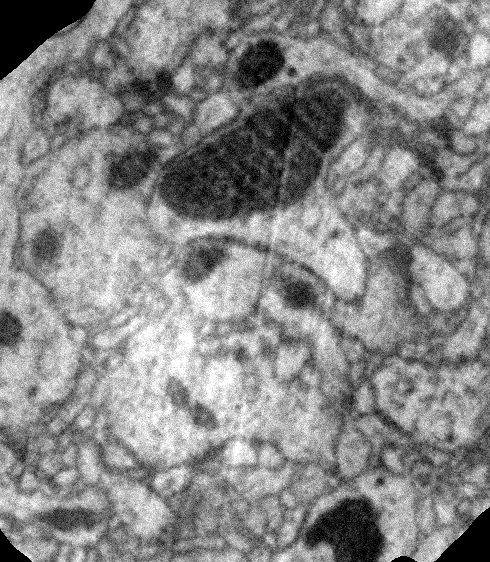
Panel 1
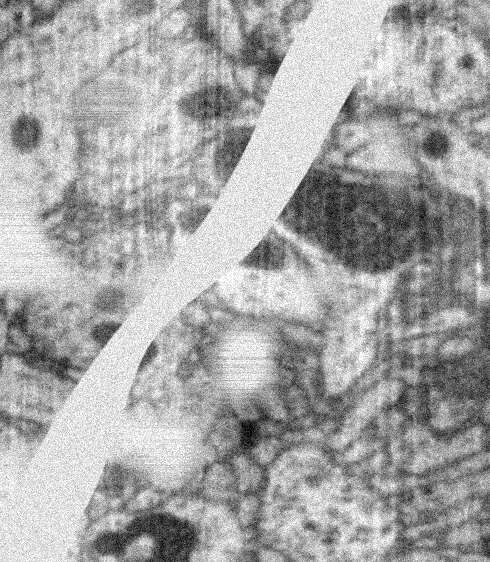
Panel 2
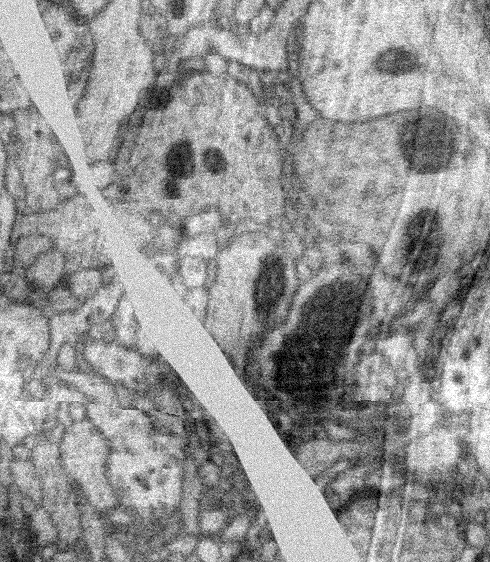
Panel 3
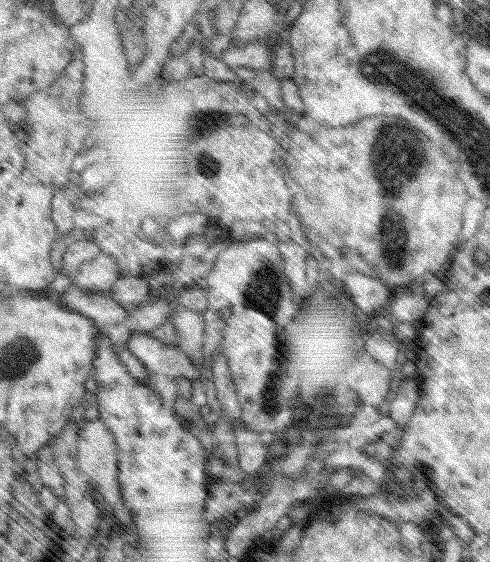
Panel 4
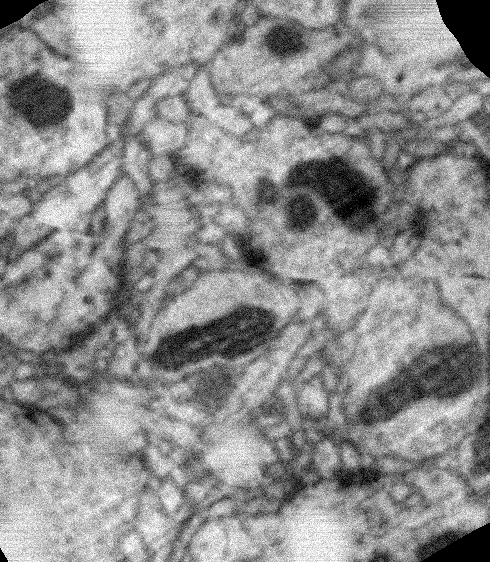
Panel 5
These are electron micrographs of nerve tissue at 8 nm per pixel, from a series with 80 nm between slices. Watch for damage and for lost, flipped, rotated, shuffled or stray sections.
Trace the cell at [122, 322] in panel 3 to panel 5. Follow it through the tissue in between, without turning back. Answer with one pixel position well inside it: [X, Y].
[173, 262]

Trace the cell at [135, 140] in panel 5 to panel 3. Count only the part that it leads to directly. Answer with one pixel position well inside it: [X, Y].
[16, 287]

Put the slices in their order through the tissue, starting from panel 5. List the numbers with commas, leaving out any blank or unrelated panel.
5, 4, 3, 2, 1

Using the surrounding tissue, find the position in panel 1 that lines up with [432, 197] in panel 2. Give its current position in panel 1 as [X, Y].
[292, 99]

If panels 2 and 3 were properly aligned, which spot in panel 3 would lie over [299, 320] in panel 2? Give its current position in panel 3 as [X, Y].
[215, 306]

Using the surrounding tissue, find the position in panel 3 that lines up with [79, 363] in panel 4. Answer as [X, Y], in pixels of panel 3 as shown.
[20, 363]

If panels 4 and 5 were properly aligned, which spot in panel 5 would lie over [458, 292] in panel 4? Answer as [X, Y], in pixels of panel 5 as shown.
[363, 490]

